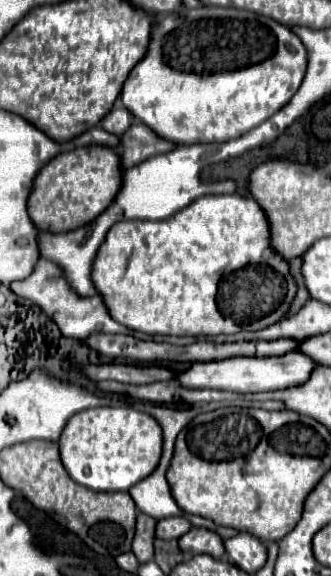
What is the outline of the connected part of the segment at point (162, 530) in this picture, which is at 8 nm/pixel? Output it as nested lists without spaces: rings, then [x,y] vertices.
[[[166,517],[160,519],[156,525],[158,539],[180,539],[184,533],[190,531],[190,521],[186,517]]]

